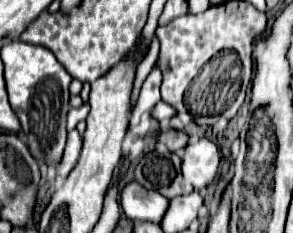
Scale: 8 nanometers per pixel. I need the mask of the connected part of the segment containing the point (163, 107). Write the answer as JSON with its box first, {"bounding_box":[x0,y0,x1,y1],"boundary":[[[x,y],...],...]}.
{"bounding_box":[152,102,176,122],"boundary":[[[158,102],[154,106],[154,110],[152,110],[152,116],[162,122],[162,120],[170,120],[172,116],[176,116],[176,110],[170,104],[166,104],[166,102]]]}

